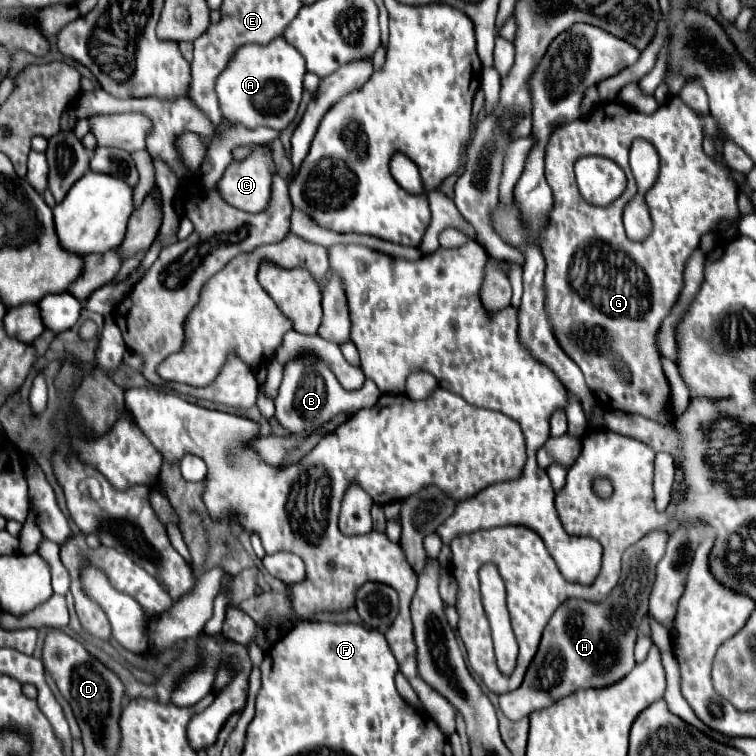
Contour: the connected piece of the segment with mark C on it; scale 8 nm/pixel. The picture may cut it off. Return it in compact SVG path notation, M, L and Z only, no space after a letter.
M262 148L242 162L232 162L218 182L218 188L222 190L226 202L230 202L232 206L246 212L262 212L270 198L274 172L276 166L272 152L266 152L266 148Z

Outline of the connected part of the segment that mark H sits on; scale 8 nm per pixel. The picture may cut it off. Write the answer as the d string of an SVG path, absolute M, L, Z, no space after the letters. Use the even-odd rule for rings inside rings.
M630 548L622 558L620 582L606 602L594 604L586 600L568 600L554 612L542 634L540 648L528 666L524 682L516 690L500 696L500 708L506 718L520 720L534 710L552 706L560 696L568 696L578 688L608 686L634 668L636 628L646 614L648 594L656 578L656 564L662 556L664 548ZM558 664L564 664L560 674Z

